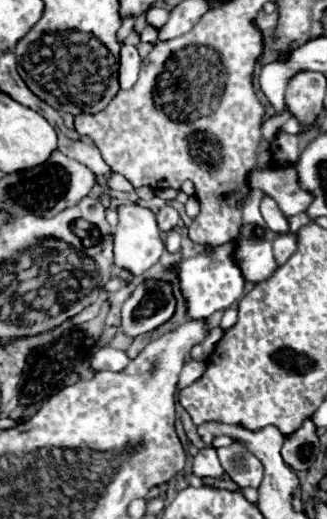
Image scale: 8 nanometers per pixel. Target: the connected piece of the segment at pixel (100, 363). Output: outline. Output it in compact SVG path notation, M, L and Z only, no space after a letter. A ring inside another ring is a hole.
M99 347L93 355L91 355L91 369L95 373L99 371L123 371L123 367L127 367L127 363L131 361L127 357L127 353L113 349L113 347Z

